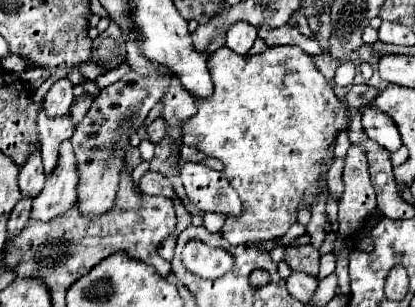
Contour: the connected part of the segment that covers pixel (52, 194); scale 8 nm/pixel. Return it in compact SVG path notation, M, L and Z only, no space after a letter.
M63 141L57 169L45 181L41 195L33 199L31 219L45 223L65 215L65 211L69 211L69 207L75 205L77 199L75 187L77 187L77 165L75 165L73 147L71 141Z

